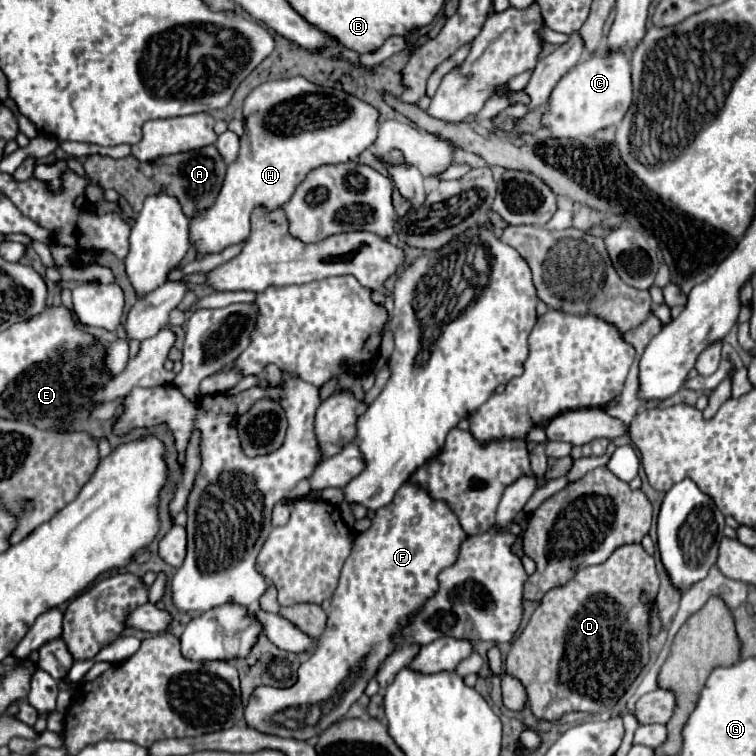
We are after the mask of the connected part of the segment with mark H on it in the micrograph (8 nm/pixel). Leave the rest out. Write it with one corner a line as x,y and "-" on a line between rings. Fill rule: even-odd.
304,77
266,81
254,87
244,99
242,113
244,135
240,137
240,153
238,159
226,169
224,185
216,197
216,205
200,211
190,219
190,243
198,255
220,253
234,243
242,243
250,233
250,213
256,205
264,205
268,209
282,207
292,197
296,185
308,175
308,171
328,163
346,163
358,159
358,155
368,149
378,135
378,111
372,105
340,89
314,85

